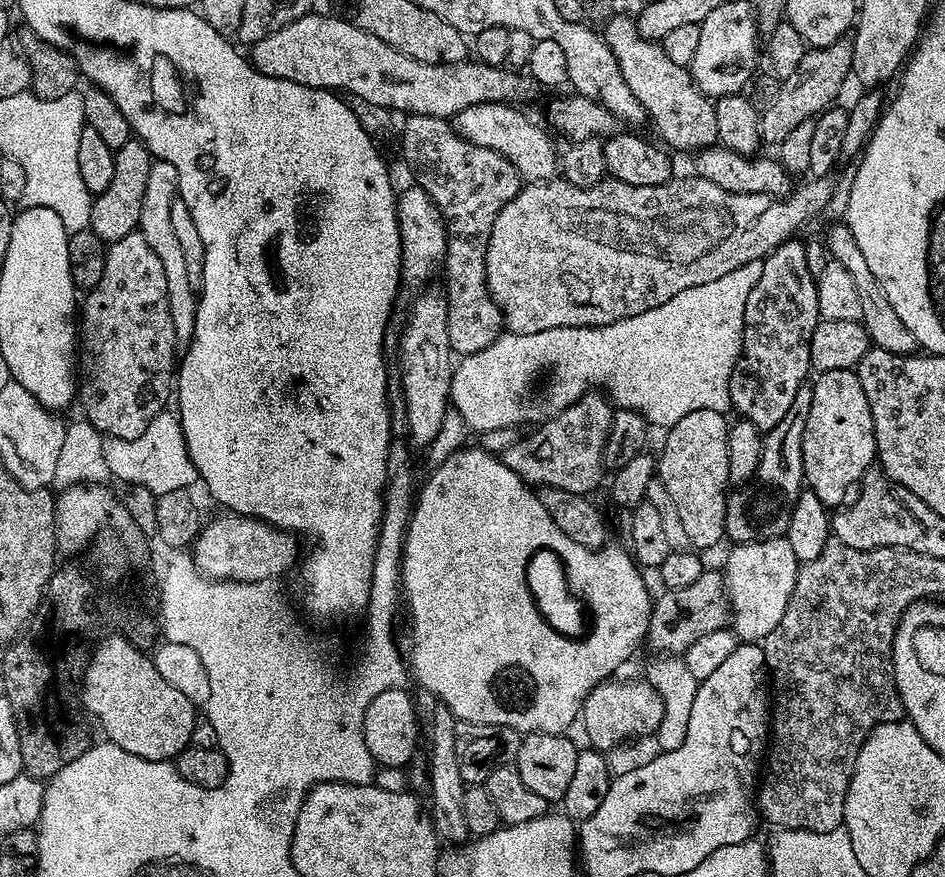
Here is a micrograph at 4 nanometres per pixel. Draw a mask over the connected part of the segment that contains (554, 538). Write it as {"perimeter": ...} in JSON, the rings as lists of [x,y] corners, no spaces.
{"perimeter":[[[479,446],[461,447],[459,450],[453,450],[443,457],[444,461],[433,470],[428,476],[428,481],[423,481],[422,487],[419,489],[418,495],[414,500],[414,507],[411,516],[408,518],[408,526],[404,530],[403,551],[400,557],[400,582],[403,591],[408,596],[408,608],[412,611],[412,660],[410,656],[410,672],[422,687],[428,692],[433,692],[439,703],[446,705],[450,711],[454,713],[457,721],[465,720],[466,722],[482,722],[483,724],[505,724],[516,729],[521,734],[529,732],[549,732],[550,734],[564,734],[569,731],[568,727],[572,723],[577,723],[578,715],[584,707],[586,698],[590,694],[590,690],[594,690],[600,684],[605,683],[609,679],[608,676],[615,668],[620,668],[632,656],[632,651],[639,644],[645,643],[648,635],[648,623],[650,622],[650,614],[652,613],[652,605],[654,603],[653,593],[648,593],[648,584],[644,581],[645,573],[639,564],[636,563],[631,551],[627,547],[611,548],[605,546],[599,550],[593,550],[582,546],[578,542],[574,542],[562,532],[550,518],[550,514],[546,514],[546,506],[542,506],[539,495],[524,483],[524,479],[518,474],[514,474],[514,470],[510,470],[504,465],[503,459],[497,458],[493,453],[485,452]]]}

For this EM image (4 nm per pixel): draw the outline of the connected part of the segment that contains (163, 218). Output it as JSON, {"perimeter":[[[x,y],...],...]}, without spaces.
{"perimeter":[[[153,159],[150,166],[150,174],[146,177],[146,194],[142,194],[142,214],[140,215],[139,231],[142,238],[150,245],[150,250],[162,258],[162,270],[166,270],[166,290],[168,291],[168,301],[170,302],[170,318],[174,322],[174,334],[177,341],[187,342],[192,339],[194,322],[196,321],[196,305],[198,303],[197,289],[190,282],[190,274],[186,274],[186,257],[182,255],[182,249],[178,243],[177,236],[174,235],[174,225],[170,219],[170,206],[178,199],[178,170],[170,166],[170,162],[165,160]]]}

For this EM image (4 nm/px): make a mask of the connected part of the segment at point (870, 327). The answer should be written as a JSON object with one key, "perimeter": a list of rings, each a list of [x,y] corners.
{"perimeter":[[[840,222],[829,230],[826,247],[831,259],[846,266],[846,272],[850,274],[850,278],[854,278],[854,288],[858,294],[858,306],[860,307],[859,321],[864,325],[869,341],[875,347],[890,350],[894,354],[913,355],[918,348],[914,334],[910,334],[910,330],[906,330],[905,324],[902,323],[902,318],[894,314],[894,306],[890,306],[890,298],[886,298],[874,274],[870,274],[870,266],[866,266],[866,257],[863,256],[862,250],[858,250],[858,242],[854,242],[854,234],[848,229],[847,223]]]}

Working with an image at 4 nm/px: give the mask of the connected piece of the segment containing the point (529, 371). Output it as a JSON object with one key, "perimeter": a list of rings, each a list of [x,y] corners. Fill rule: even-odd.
{"perimeter":[[[761,261],[746,262],[746,266],[738,266],[738,270],[730,270],[730,274],[722,274],[722,278],[714,278],[714,282],[702,282],[702,286],[690,286],[690,290],[682,290],[682,294],[674,294],[674,298],[670,298],[668,302],[662,302],[660,306],[654,306],[642,314],[627,316],[606,326],[598,326],[597,328],[555,328],[554,330],[538,330],[534,334],[517,334],[516,332],[505,331],[494,343],[486,346],[486,350],[478,350],[469,356],[459,357],[458,363],[452,370],[451,407],[464,419],[466,426],[476,434],[498,428],[508,428],[513,426],[512,424],[518,423],[519,420],[537,419],[536,421],[539,421],[541,418],[556,416],[558,413],[564,412],[566,406],[570,406],[578,398],[582,398],[585,392],[589,390],[603,390],[617,409],[629,408],[634,410],[638,414],[642,414],[649,425],[656,427],[657,424],[661,430],[671,428],[682,418],[686,418],[686,414],[690,414],[694,410],[718,410],[719,412],[727,413],[732,407],[730,402],[730,374],[734,370],[736,359],[740,356],[740,347],[744,337],[746,298],[750,298],[750,290],[754,290],[754,282],[758,282],[761,274]],[[544,367],[549,368],[548,389],[541,396],[534,397],[533,400],[520,400],[520,396],[527,394],[528,387],[532,384],[532,379]]]}

